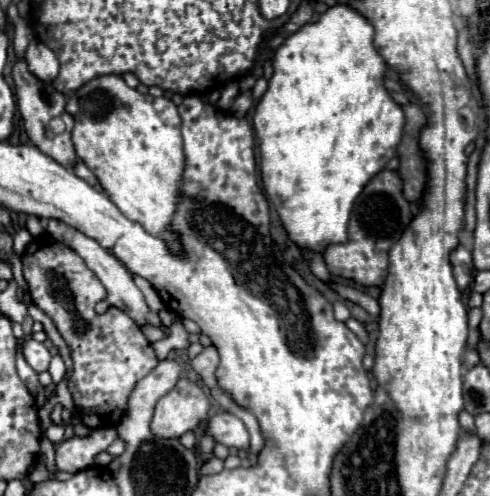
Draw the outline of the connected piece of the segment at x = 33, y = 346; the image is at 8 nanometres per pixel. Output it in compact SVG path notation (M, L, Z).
M26 338L24 340L24 356L26 356L26 362L36 372L48 370L48 364L50 364L50 358L52 358L50 352L48 352L48 348L42 342L36 342L34 338Z

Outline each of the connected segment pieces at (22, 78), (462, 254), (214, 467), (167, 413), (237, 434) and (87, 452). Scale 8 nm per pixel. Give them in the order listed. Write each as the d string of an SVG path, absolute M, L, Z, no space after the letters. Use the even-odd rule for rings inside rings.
M16 60L14 68L12 68L12 78L14 78L14 88L16 88L18 110L20 110L22 124L24 124L24 130L26 130L30 142L34 146L38 146L50 158L54 158L56 162L60 162L62 166L74 168L76 162L78 162L74 146L72 146L72 140L70 140L70 132L72 132L74 120L66 112L66 96L62 92L58 92L52 84L46 84L46 82L38 80L28 70L26 60ZM56 128L64 128L64 130L58 132Z
M456 246L450 252L450 264L452 264L452 274L454 274L454 280L456 280L458 288L464 290L466 286L470 286L472 272L474 272L470 250L466 246Z
M210 458L210 460L202 462L200 472L202 472L202 474L216 474L216 472L220 472L222 468L224 468L224 462L222 462L220 458Z
M182 378L168 396L160 398L150 422L150 430L158 438L180 438L186 432L198 428L208 418L210 398L206 392Z
M228 412L214 414L208 420L208 434L216 442L220 442L228 448L244 448L246 450L250 444L250 436L248 436L244 422L240 418L236 418L234 414L228 414Z
M100 428L92 430L88 438L74 436L70 440L64 440L56 446L56 470L74 474L92 466L92 458L98 452L106 450L116 438L118 432L114 428Z

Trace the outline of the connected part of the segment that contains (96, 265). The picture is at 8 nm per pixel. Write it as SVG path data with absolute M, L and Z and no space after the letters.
M48 220L46 232L48 232L50 236L54 236L58 242L68 244L68 246L86 262L86 266L100 278L100 282L104 284L104 288L106 288L106 292L108 292L108 302L110 302L110 306L116 306L116 308L128 312L128 316L132 316L132 320L136 320L136 324L140 324L140 326L146 326L146 324L162 326L158 314L150 312L150 308L146 306L146 300L144 300L142 292L136 288L136 284L134 284L134 280L132 280L132 274L124 268L124 264L122 264L112 252L104 250L96 240L84 236L82 232L78 232L76 228L72 228L72 226L68 226L68 224L62 224L60 220Z

